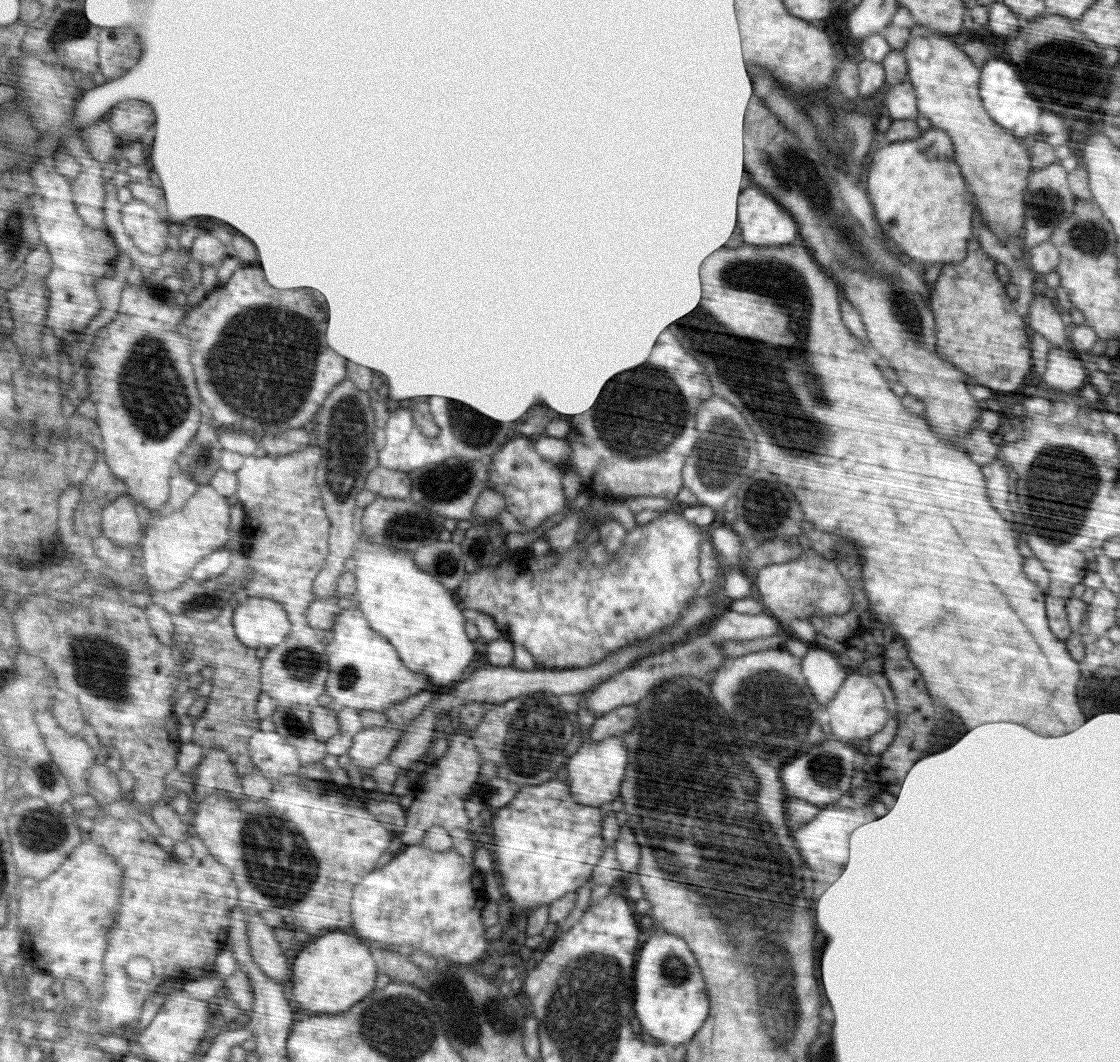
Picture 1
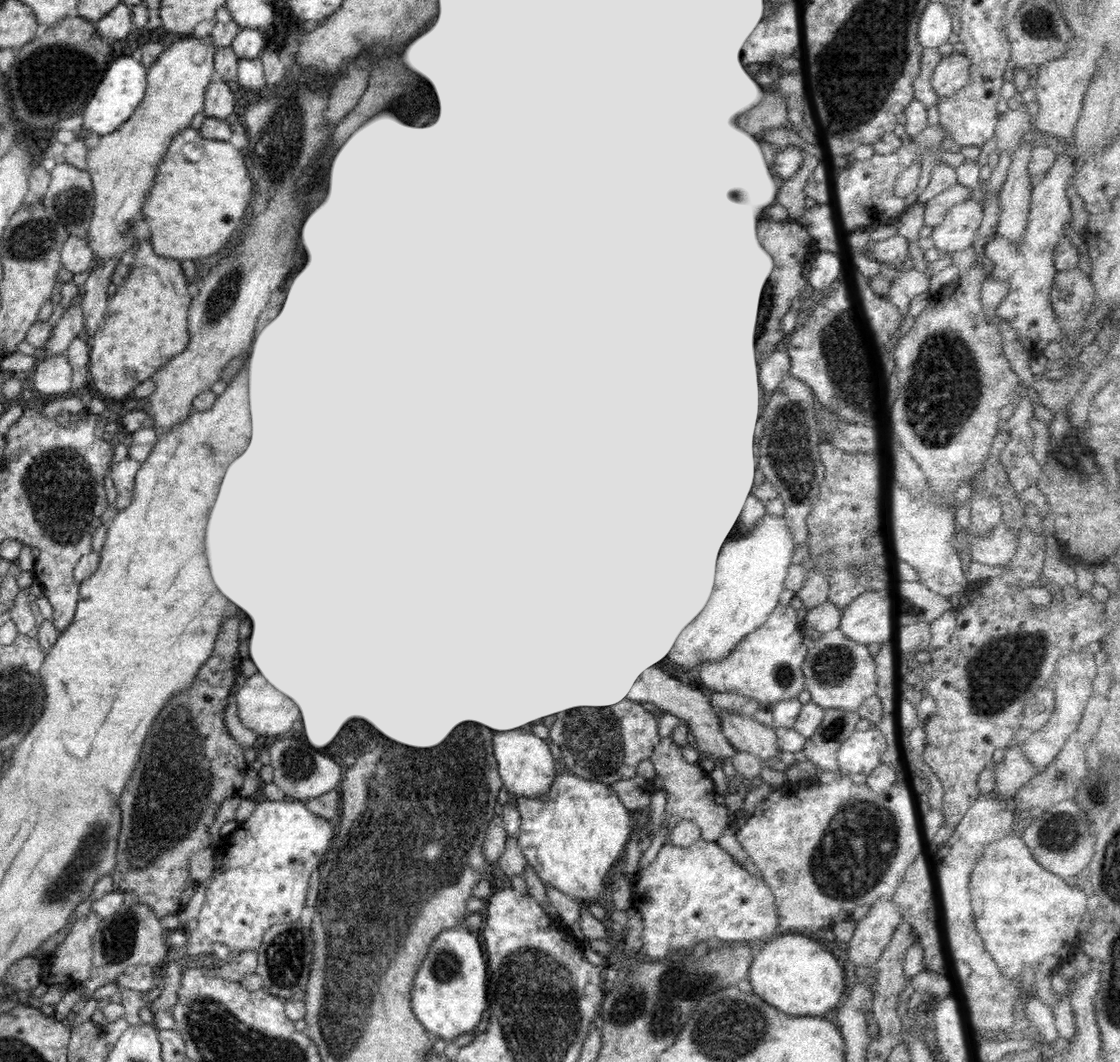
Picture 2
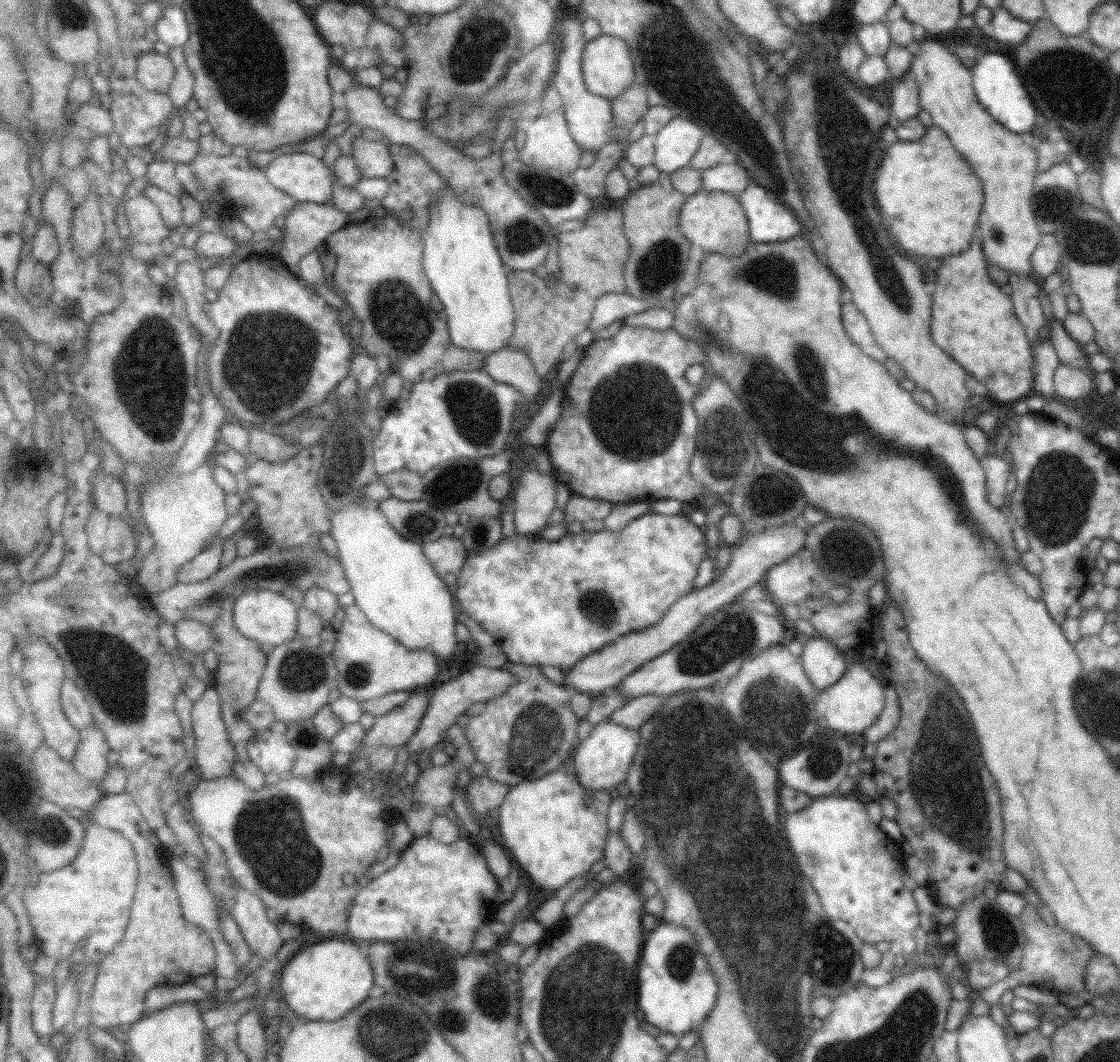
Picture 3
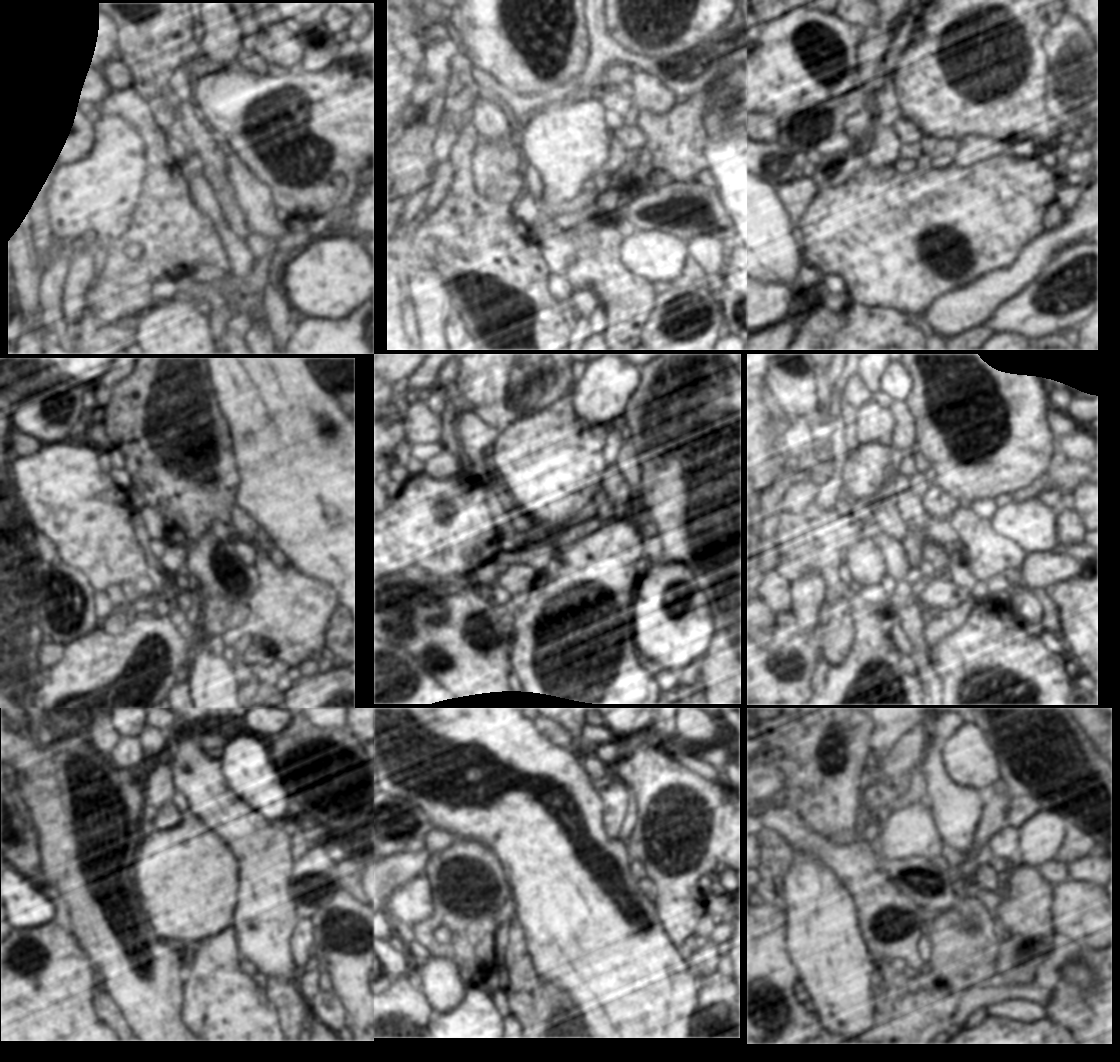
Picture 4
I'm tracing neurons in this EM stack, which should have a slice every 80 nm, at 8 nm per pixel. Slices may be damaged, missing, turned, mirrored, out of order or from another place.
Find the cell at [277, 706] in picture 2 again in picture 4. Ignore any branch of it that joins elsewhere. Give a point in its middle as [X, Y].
[473, 1030]

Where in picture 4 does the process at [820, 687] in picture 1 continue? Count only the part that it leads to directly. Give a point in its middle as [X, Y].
[441, 980]

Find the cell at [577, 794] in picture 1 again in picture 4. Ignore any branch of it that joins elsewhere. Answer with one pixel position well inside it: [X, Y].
[602, 396]

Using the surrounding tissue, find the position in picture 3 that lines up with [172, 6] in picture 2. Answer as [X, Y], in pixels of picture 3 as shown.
[949, 6]

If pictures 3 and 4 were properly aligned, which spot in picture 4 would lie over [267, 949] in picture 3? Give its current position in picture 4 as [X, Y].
[274, 244]

